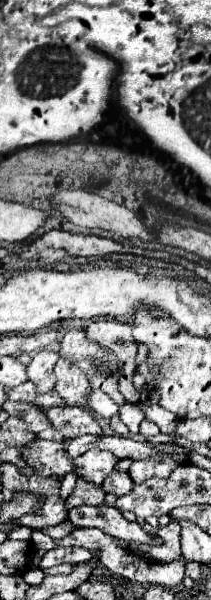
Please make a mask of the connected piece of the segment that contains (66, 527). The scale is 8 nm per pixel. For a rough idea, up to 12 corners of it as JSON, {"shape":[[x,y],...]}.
{"shape":[[66,521],[42,531],[53,539],[66,537],[75,526]]}

